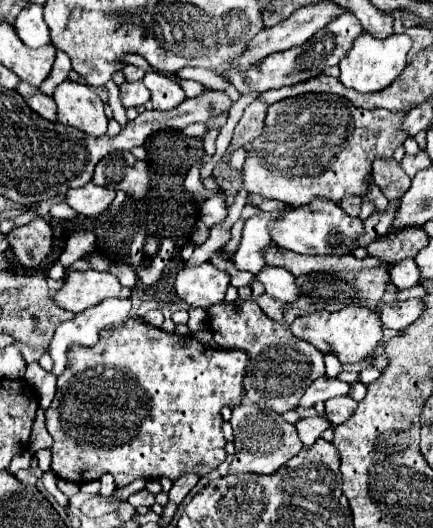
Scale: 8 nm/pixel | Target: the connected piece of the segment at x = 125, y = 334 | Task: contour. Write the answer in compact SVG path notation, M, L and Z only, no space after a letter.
M128 318L124 324L120 326L114 326L114 328L106 328L100 332L100 340L96 346L92 348L84 348L84 346L72 346L70 350L70 356L68 356L68 366L66 370L58 376L58 390L56 390L56 396L50 404L50 408L46 410L46 428L54 440L52 444L52 464L50 468L54 470L54 474L62 480L70 480L74 484L86 484L86 482L92 482L92 480L98 480L102 474L112 474L114 480L116 480L116 486L118 488L124 488L128 486L132 480L136 478L160 478L160 476L168 476L172 480L176 480L184 470L188 472L196 472L198 476L206 476L210 474L218 464L222 464L226 460L226 452L224 452L224 446L226 446L226 440L224 440L224 434L220 430L222 426L222 416L220 416L220 410L224 406L236 406L240 404L240 398L242 398L242 378L246 374L246 352L240 352L240 350L222 350L222 348L210 348L202 342L198 342L196 338L192 336L176 336L176 334L168 334L152 324L148 324L144 318Z

